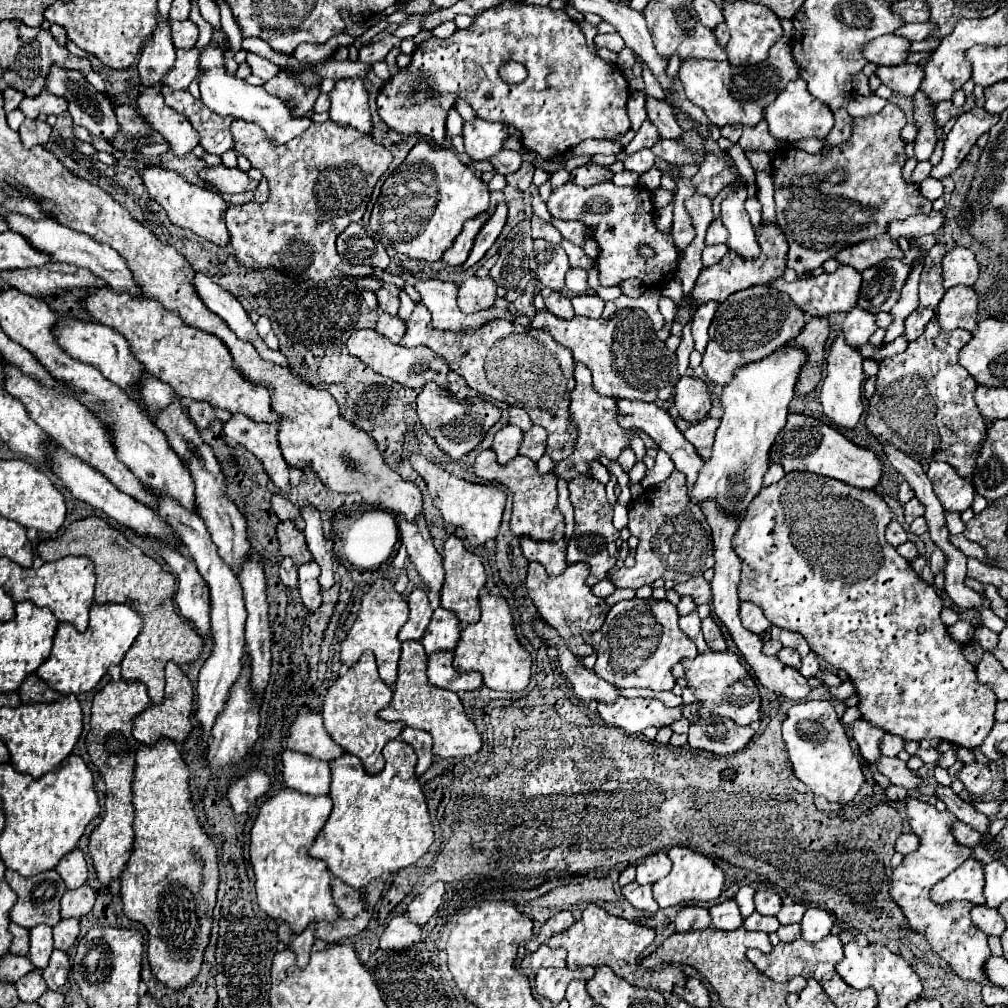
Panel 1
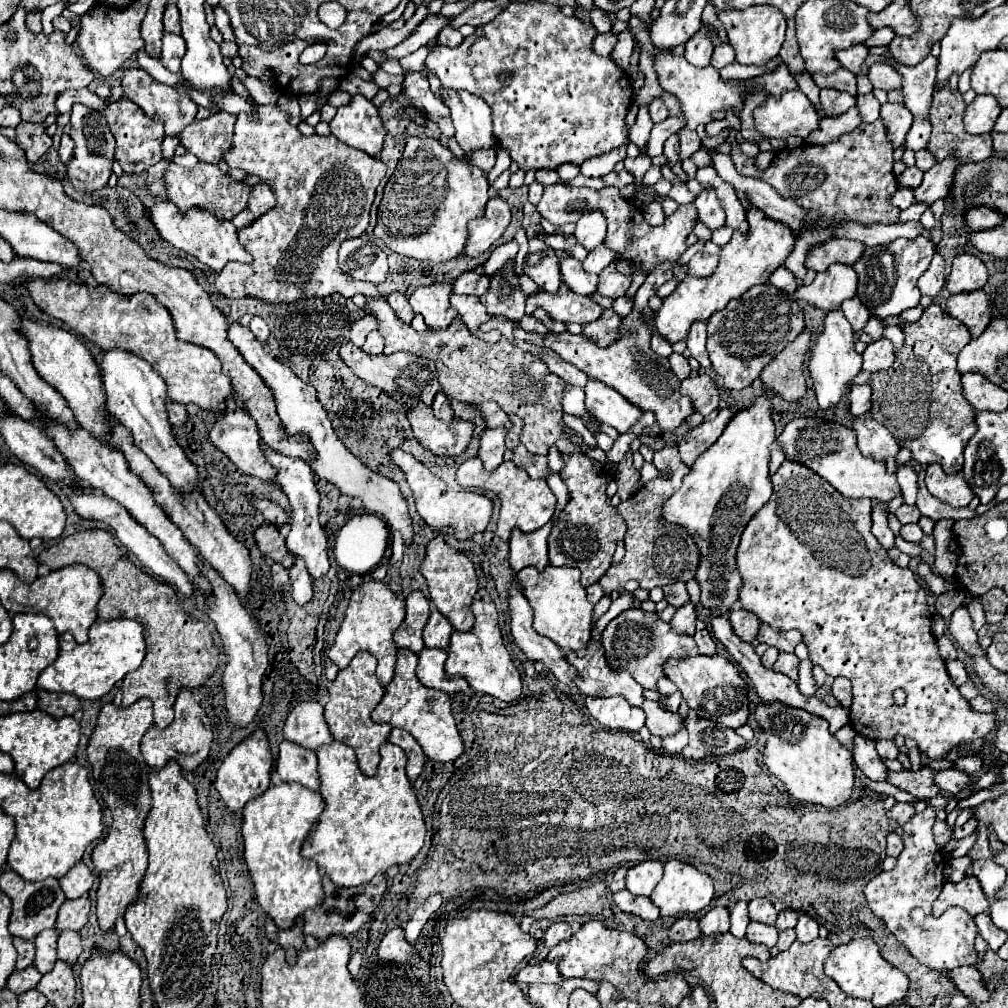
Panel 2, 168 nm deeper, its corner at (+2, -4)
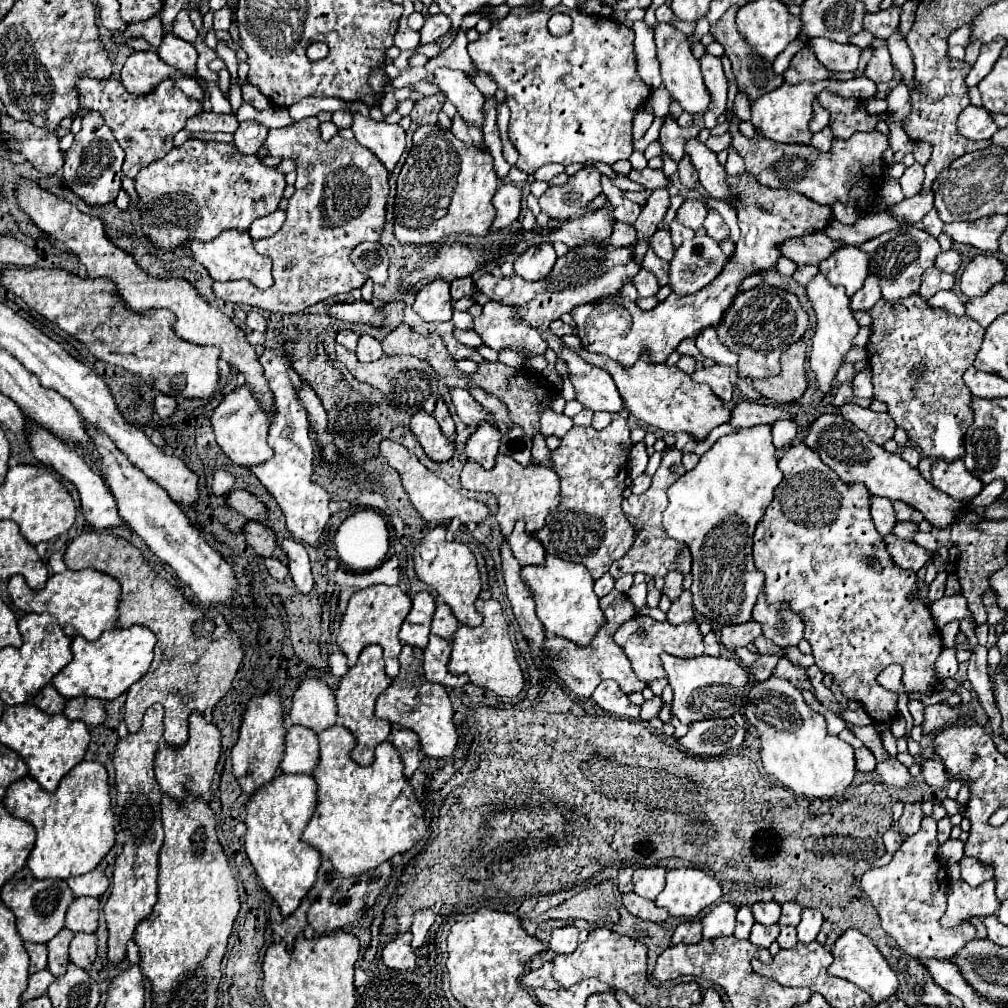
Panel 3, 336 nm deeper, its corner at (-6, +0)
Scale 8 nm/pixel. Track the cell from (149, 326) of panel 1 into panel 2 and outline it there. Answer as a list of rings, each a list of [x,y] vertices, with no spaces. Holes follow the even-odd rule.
[[[33,280],[27,284],[33,302],[49,316],[65,322],[73,332],[99,344],[103,350],[123,348],[143,360],[147,360],[155,372],[167,382],[167,394],[179,404],[197,404],[205,410],[221,410],[227,400],[239,400],[233,392],[231,378],[223,374],[221,360],[207,348],[181,342],[175,334],[173,318],[151,294],[123,296],[107,286],[95,286],[93,290],[85,284],[73,284],[69,280]],[[131,336],[131,342],[127,340]]]

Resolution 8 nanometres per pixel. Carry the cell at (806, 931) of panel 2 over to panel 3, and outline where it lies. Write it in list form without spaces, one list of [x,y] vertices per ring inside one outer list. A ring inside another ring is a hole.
[[[805,908],[801,914],[801,922],[797,924],[797,938],[803,944],[809,944],[815,940],[815,936],[819,934],[823,924],[823,916],[819,910],[809,910]]]

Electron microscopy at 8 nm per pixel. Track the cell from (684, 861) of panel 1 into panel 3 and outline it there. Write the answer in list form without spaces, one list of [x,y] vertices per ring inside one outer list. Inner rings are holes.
[[[677,868],[667,872],[667,886],[655,904],[667,908],[669,916],[695,918],[701,910],[721,898],[719,882],[697,868]]]

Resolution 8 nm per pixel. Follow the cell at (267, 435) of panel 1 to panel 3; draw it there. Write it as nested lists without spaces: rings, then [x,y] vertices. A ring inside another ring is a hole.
[[[243,384],[233,388],[223,402],[213,410],[211,414],[211,426],[217,438],[219,448],[239,466],[257,466],[265,460],[269,460],[269,456],[273,456],[273,450],[269,450],[267,446],[267,424],[265,424],[265,410],[261,408],[261,404],[257,402],[253,390]]]

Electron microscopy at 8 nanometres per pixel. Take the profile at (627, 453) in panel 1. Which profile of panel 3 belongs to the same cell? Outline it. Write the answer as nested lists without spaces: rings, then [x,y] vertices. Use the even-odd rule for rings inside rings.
[[[615,418],[607,428],[595,430],[591,426],[573,426],[563,438],[557,450],[551,452],[551,468],[561,478],[561,502],[553,514],[549,514],[545,526],[537,530],[533,536],[543,544],[547,554],[553,554],[557,558],[579,562],[583,564],[591,576],[597,580],[605,572],[609,572],[609,566],[613,560],[627,554],[635,540],[635,530],[627,522],[623,510],[621,510],[621,492],[625,490],[625,478],[627,478],[627,462],[632,442],[629,442],[629,426],[625,418]]]

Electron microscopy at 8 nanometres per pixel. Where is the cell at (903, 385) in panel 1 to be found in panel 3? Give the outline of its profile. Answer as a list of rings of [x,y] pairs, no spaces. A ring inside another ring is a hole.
[[[913,294],[913,298],[905,298],[901,302],[885,302],[881,298],[877,306],[869,310],[869,316],[873,322],[867,354],[875,400],[883,400],[887,404],[889,416],[907,432],[909,440],[923,452],[923,456],[941,458],[947,462],[963,458],[963,436],[967,426],[973,422],[973,410],[969,408],[971,392],[963,384],[961,374],[973,366],[985,330],[967,316],[957,318],[943,308],[931,308],[919,294]]]

